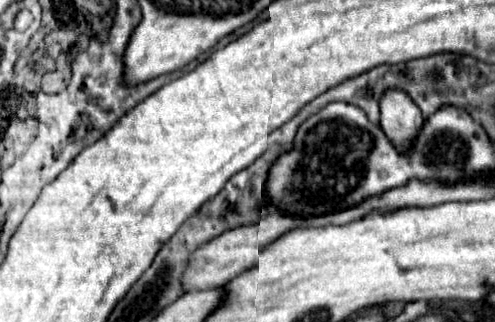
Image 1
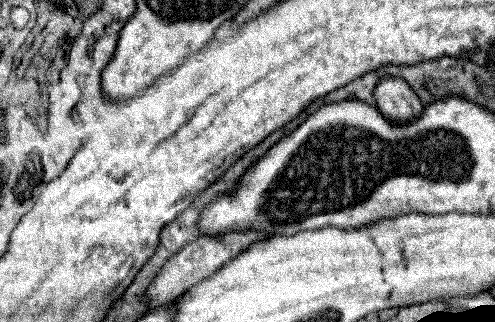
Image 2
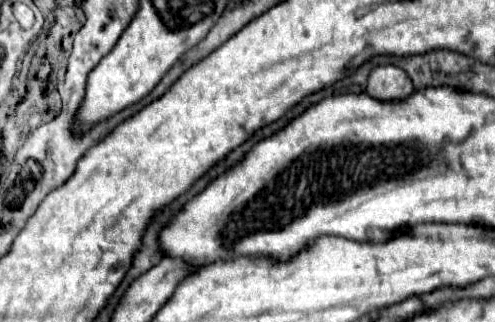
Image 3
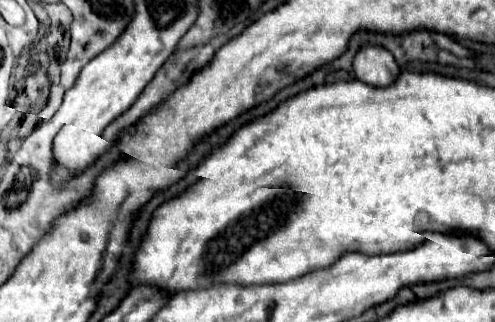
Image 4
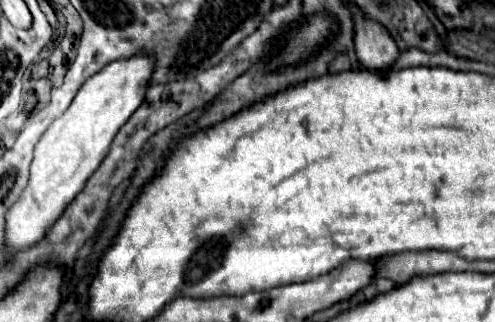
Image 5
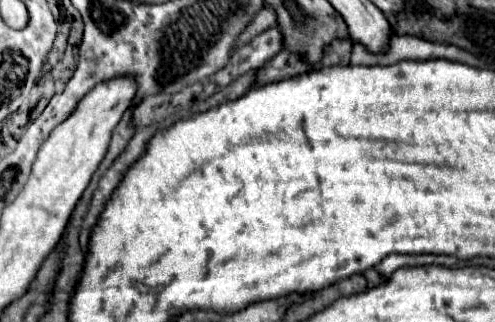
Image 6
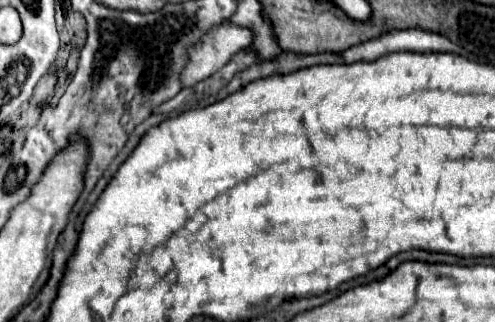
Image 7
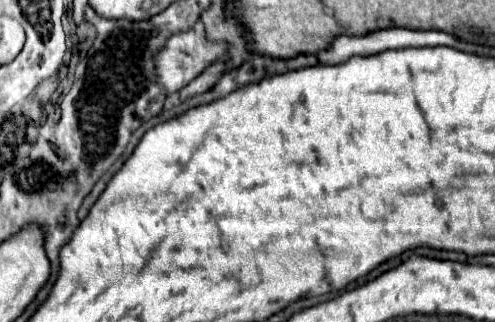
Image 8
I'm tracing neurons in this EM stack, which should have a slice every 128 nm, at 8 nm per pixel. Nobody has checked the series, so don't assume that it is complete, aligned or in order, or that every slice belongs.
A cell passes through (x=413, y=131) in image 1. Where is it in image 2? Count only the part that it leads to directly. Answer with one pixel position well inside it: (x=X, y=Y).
(x=397, y=102)

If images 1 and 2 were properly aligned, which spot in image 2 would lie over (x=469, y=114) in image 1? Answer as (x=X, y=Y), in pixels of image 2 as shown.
(x=472, y=120)

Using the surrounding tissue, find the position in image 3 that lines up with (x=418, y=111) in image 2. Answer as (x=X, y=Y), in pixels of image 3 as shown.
(x=414, y=113)

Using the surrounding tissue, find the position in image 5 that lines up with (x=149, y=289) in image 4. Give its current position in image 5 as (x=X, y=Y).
(x=142, y=287)

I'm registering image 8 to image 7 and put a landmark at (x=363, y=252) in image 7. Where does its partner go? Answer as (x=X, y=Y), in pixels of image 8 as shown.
(x=363, y=252)

